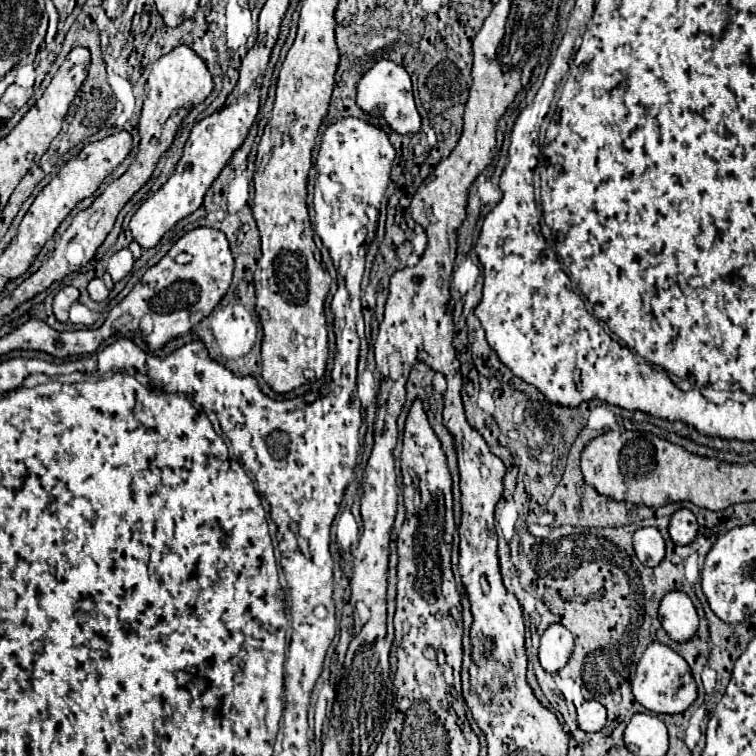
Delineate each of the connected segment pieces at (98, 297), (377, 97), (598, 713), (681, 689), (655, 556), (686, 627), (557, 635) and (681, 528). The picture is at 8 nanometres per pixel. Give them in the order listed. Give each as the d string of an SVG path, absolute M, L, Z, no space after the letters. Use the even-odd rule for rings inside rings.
M90 281L88 283L88 295L92 301L104 301L108 297L108 289L104 285L104 281Z
M382 59L362 77L362 81L358 83L356 103L364 113L374 117L384 117L388 127L400 135L410 135L420 129L420 115L414 103L410 75L404 71L404 67L396 65L394 61Z
M584 701L578 707L578 725L586 733L596 733L606 725L606 709L598 701Z
M654 641L640 657L638 667L636 667L636 677L632 681L632 693L634 693L636 701L640 705L644 705L648 711L670 713L670 715L684 713L698 697L696 681L690 673L688 663L676 651L672 651L668 645L662 645L658 641Z
M644 527L634 533L634 551L642 565L656 567L666 555L666 545L656 527Z
M670 591L660 603L658 617L664 631L676 643L684 643L698 631L698 615L690 597L682 591Z
M560 623L550 625L540 637L540 649L538 649L544 671L546 673L560 671L568 663L572 649L574 649L572 633Z
M678 509L672 519L670 519L670 539L676 543L676 545L688 545L696 539L698 535L698 521L696 517L692 515L692 511L688 509Z

